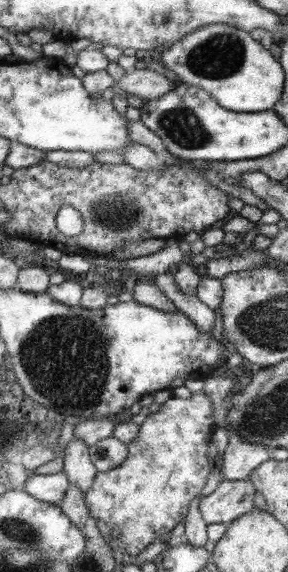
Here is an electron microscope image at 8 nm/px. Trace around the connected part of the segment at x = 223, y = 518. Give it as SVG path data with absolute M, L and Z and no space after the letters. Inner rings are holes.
M249 479L221 481L208 496L201 498L199 509L207 524L229 524L255 509L255 486Z

